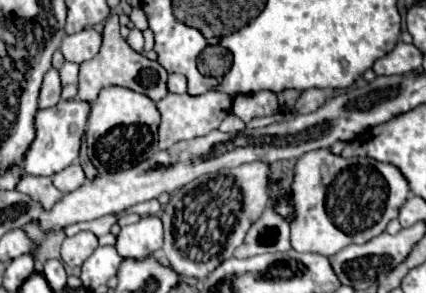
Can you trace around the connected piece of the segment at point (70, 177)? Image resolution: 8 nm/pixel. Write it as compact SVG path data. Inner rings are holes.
M78 163L66 167L64 171L60 171L60 173L56 173L56 175L52 177L54 187L56 187L58 191L62 191L62 193L76 191L76 189L84 183L84 179L86 179L86 177L84 177L84 171L82 171L82 167L80 167Z

